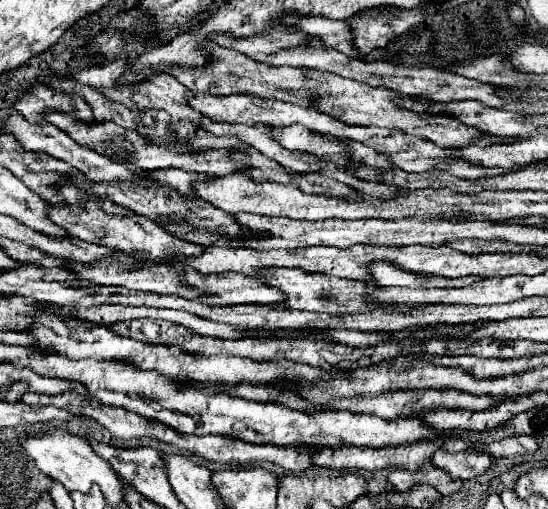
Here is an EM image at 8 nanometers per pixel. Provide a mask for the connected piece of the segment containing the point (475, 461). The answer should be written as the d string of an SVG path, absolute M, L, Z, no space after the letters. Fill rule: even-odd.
M439 449L433 455L433 465L445 469L451 479L473 479L481 473L485 473L491 465L493 465L493 457L487 453L479 453L479 451L461 451L461 453L447 453L445 449Z

